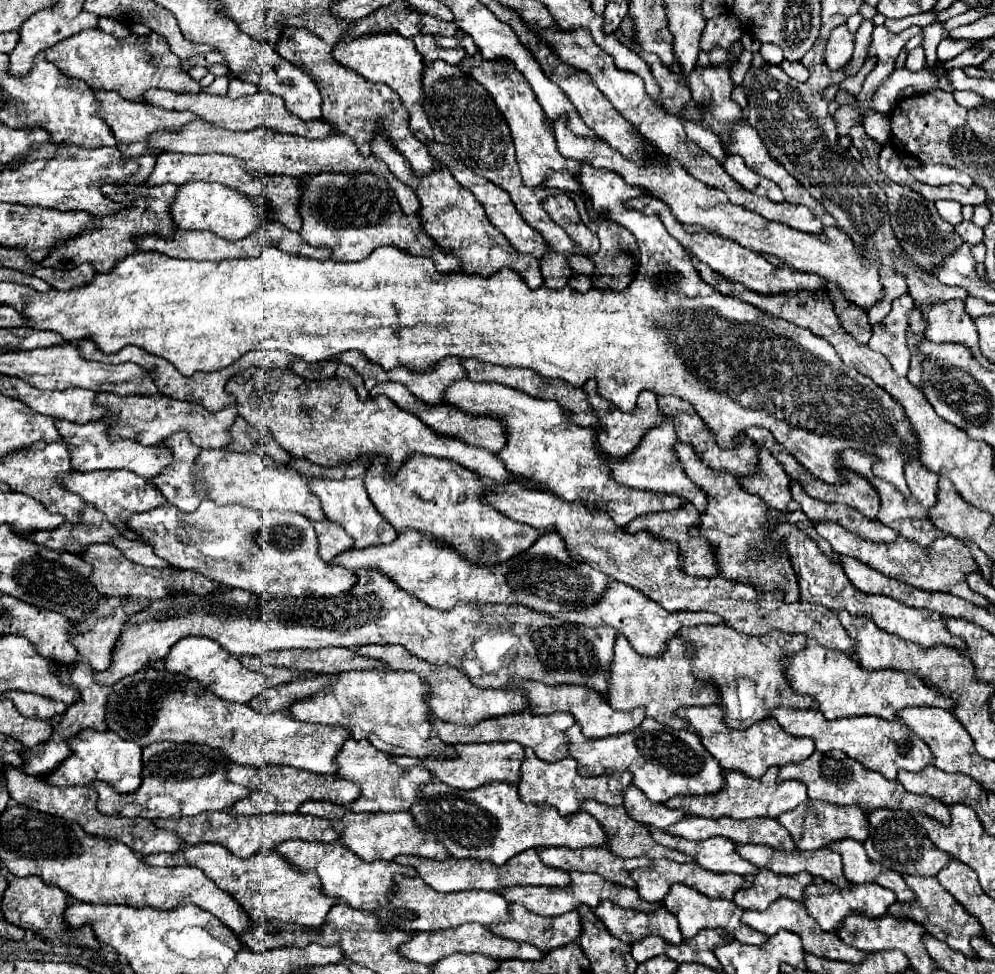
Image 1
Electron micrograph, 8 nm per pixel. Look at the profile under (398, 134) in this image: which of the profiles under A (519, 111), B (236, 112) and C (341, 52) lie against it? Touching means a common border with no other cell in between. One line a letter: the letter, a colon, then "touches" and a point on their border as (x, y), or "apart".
A: apart
B: touches (327, 122)
C: touches (375, 81)

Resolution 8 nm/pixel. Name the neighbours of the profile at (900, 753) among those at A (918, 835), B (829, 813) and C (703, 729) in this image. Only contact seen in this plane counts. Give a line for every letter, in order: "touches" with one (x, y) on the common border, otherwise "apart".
A: apart
B: apart
C: touches (791, 735)

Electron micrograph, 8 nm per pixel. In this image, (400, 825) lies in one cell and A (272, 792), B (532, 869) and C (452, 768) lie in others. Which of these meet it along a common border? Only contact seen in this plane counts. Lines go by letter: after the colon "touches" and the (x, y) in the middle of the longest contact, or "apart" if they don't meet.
A: touches (322, 800)
B: touches (419, 856)
C: apart

